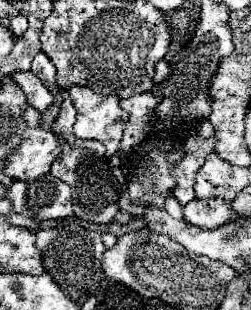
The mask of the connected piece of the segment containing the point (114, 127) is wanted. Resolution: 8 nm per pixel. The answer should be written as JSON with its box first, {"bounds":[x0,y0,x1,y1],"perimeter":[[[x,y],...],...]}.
{"bounds":[68,86,128,158],"perimeter":[[[72,86],[68,94],[78,110],[74,134],[76,138],[98,140],[106,146],[106,156],[110,158],[122,140],[128,114],[120,108],[116,96],[102,96],[86,86]]]}

